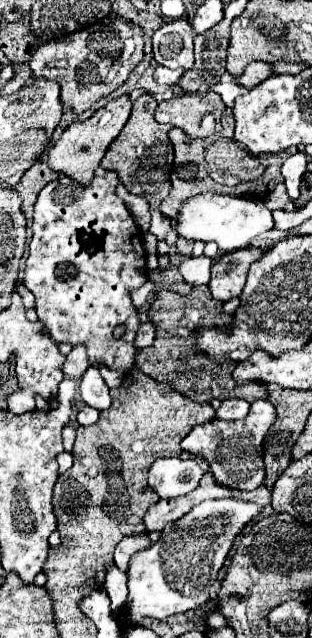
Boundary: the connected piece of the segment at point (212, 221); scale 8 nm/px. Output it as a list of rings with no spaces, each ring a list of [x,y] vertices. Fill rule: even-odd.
[[[201,193],[191,197],[185,207],[179,213],[179,235],[191,241],[215,241],[219,249],[223,251],[235,251],[241,247],[247,247],[251,239],[255,239],[261,233],[273,231],[273,217],[271,211],[265,207],[259,199],[249,197],[231,197],[231,195],[219,195],[219,193]]]

